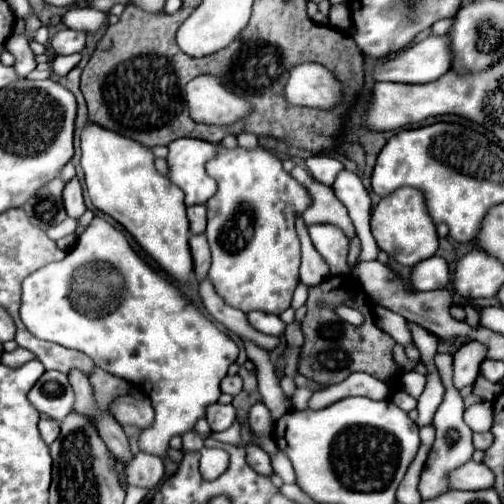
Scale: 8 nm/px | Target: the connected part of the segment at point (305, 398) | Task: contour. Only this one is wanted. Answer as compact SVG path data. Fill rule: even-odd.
M296 389L296 393L294 393L294 397L292 397L292 405L296 407L296 409L306 409L308 407L308 401L310 401L310 397L312 397L312 391L310 389Z

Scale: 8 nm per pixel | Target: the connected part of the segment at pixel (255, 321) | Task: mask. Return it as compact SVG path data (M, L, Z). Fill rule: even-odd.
M250 311L246 317L248 317L248 323L250 323L256 331L260 331L260 333L264 333L264 335L280 335L280 333L284 333L284 329L286 329L286 325L284 325L276 315L270 315L270 313Z

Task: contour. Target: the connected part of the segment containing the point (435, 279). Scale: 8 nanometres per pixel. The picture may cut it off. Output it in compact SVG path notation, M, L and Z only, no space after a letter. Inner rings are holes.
M430 257L412 269L410 283L416 291L444 289L450 283L450 267L442 257Z

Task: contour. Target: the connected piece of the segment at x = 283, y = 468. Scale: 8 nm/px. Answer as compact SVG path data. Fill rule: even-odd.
M276 453L272 457L272 469L282 477L284 483L296 483L296 477L294 477L294 471L292 471L292 463L284 453Z

